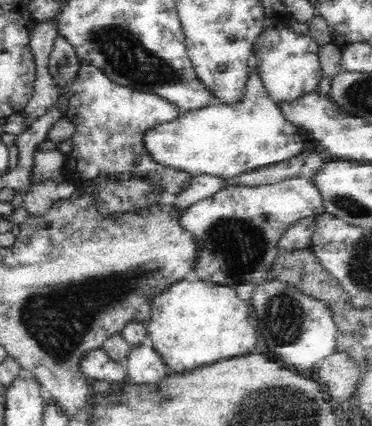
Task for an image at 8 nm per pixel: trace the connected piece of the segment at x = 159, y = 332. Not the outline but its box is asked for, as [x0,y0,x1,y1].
[146,277,258,373]

